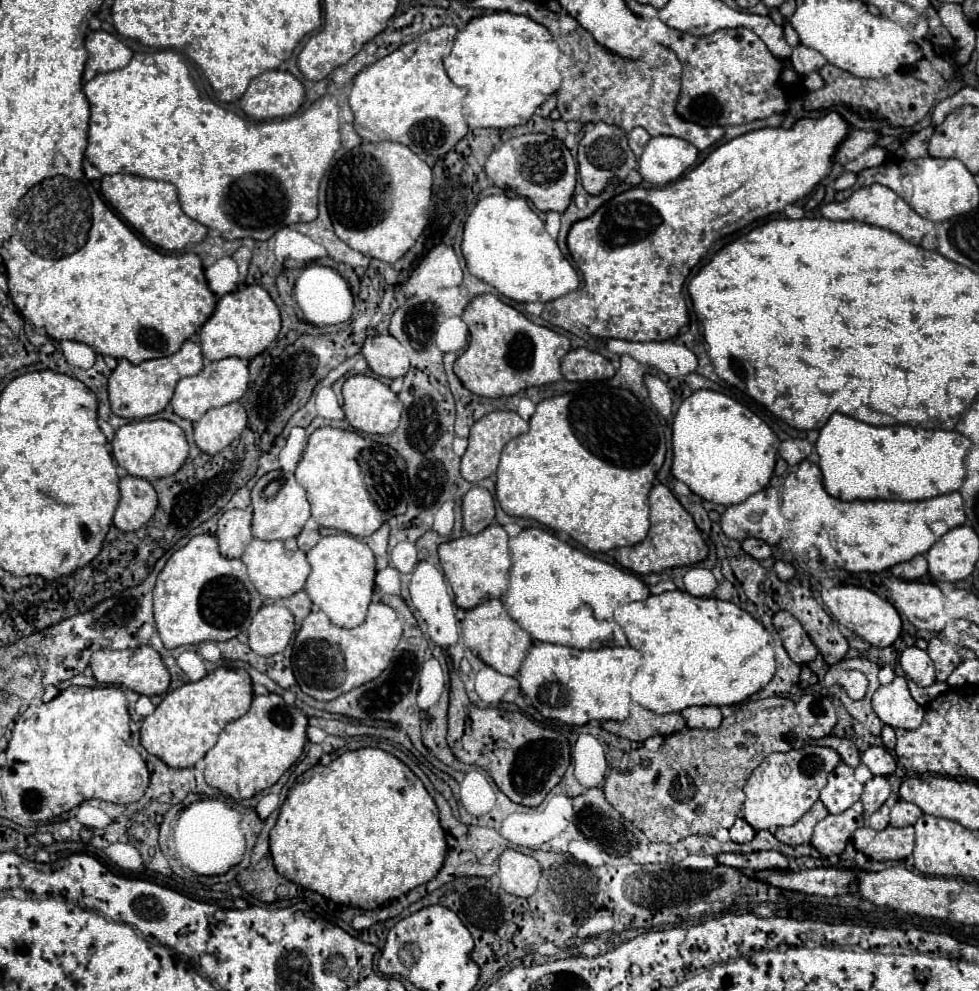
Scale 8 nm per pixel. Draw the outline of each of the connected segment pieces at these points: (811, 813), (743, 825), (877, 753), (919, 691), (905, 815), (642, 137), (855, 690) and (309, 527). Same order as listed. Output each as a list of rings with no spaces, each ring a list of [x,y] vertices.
[[[817,801],[795,825],[791,827],[777,827],[775,831],[775,837],[785,843],[785,845],[803,845],[803,843],[809,843],[811,841],[811,835],[813,835],[813,827],[825,819],[829,815],[829,811],[825,809],[825,805],[821,801]]]
[[[741,817],[735,821],[735,825],[729,829],[729,833],[731,833],[733,843],[749,843],[755,837],[755,829]]]
[[[869,747],[863,755],[861,755],[861,761],[869,767],[869,771],[873,775],[891,775],[895,773],[895,757],[885,749],[885,747]]]
[[[909,679],[909,691],[913,695],[913,699],[919,703],[919,705],[927,705],[931,699],[935,699],[939,693],[947,691],[947,685],[931,685],[931,687],[919,687],[915,685],[911,679]]]
[[[899,799],[899,801],[895,803],[895,807],[891,809],[891,825],[893,825],[893,827],[915,825],[915,821],[917,821],[921,815],[923,815],[923,811],[921,811],[917,805]]]
[[[637,127],[637,129],[633,129],[633,131],[627,133],[627,139],[629,139],[629,147],[633,149],[635,157],[639,159],[641,153],[643,153],[643,145],[647,145],[647,141],[649,141],[651,137],[649,137],[649,133],[647,133],[645,129]]]
[[[841,671],[837,675],[837,683],[849,693],[851,699],[863,699],[867,693],[867,677],[861,671]]]
[[[311,519],[311,521],[305,525],[305,529],[301,531],[301,535],[297,537],[297,543],[299,543],[299,549],[307,553],[311,547],[315,547],[315,545],[317,545],[317,541],[319,541],[319,539],[321,539],[319,525]]]

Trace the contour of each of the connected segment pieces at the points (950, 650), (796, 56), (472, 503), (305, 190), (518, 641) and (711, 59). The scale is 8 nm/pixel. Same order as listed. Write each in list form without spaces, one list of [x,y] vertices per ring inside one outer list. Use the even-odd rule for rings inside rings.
[[[933,637],[929,641],[927,653],[929,653],[929,657],[935,663],[937,681],[947,681],[947,677],[953,673],[953,669],[959,667],[961,661],[963,661],[963,657],[957,653],[957,649],[951,643],[945,643],[939,637]]]
[[[797,45],[797,47],[793,47],[791,63],[793,63],[795,71],[797,71],[801,77],[805,77],[805,75],[809,75],[809,73],[813,73],[813,71],[819,71],[819,69],[827,63],[827,59],[825,59],[819,51],[815,51],[815,49],[811,49],[811,47]]]
[[[473,487],[463,499],[463,527],[477,535],[495,521],[495,499],[483,487]]]
[[[177,51],[135,53],[127,67],[99,73],[85,83],[83,91],[91,105],[85,157],[103,175],[131,173],[173,183],[179,191],[183,213],[203,223],[207,229],[219,231],[221,237],[229,241],[243,237],[267,241],[285,225],[317,219],[319,186],[333,155],[341,147],[341,109],[335,95],[319,97],[307,111],[291,115],[289,119],[255,123],[213,103],[203,81],[187,63],[187,57]]]
[[[487,599],[479,607],[469,609],[465,619],[461,621],[461,627],[465,645],[503,675],[517,675],[523,657],[527,657],[527,649],[531,649],[533,645],[533,637],[517,625],[517,621],[507,613],[507,609],[503,609],[501,599]]]
[[[661,19],[647,21],[647,37],[667,49],[673,49],[683,63],[681,93],[675,111],[701,127],[729,127],[789,109],[789,91],[781,85],[781,61],[777,61],[765,43],[749,29],[721,29],[707,37],[695,37],[667,27]]]

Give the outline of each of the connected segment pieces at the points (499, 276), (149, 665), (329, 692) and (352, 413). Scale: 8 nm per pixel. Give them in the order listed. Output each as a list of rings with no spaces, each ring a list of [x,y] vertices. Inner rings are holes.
[[[489,195],[475,205],[463,233],[463,255],[469,271],[505,297],[527,303],[525,309],[531,315],[541,315],[545,309],[543,303],[577,291],[581,283],[573,265],[559,251],[557,241],[543,227],[545,223],[523,197]]]
[[[147,645],[145,647],[137,647],[135,651],[133,649],[125,649],[125,651],[99,649],[91,657],[91,669],[93,669],[95,679],[99,683],[103,683],[103,685],[121,685],[121,687],[137,691],[139,695],[147,695],[149,697],[167,693],[169,683],[171,683],[169,669],[165,667],[161,655],[155,649],[147,647]]]
[[[371,603],[367,621],[355,629],[343,629],[331,623],[323,611],[311,611],[295,637],[293,673],[305,695],[319,701],[331,701],[339,695],[373,681],[393,660],[403,633],[403,621],[385,603]]]
[[[353,375],[347,377],[345,385],[343,385],[343,411],[345,417],[349,421],[349,425],[357,431],[363,433],[379,433],[379,435],[387,435],[393,433],[401,421],[401,413],[403,413],[403,403],[399,401],[399,397],[379,379],[375,377],[367,377],[367,375]]]

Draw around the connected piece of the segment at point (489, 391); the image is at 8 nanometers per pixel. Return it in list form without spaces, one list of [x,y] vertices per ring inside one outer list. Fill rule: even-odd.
[[[483,293],[473,297],[463,311],[463,321],[469,325],[471,341],[455,361],[455,375],[469,391],[481,397],[517,395],[527,387],[541,387],[563,377],[561,359],[571,349],[569,339],[549,327],[529,321],[497,295]]]

